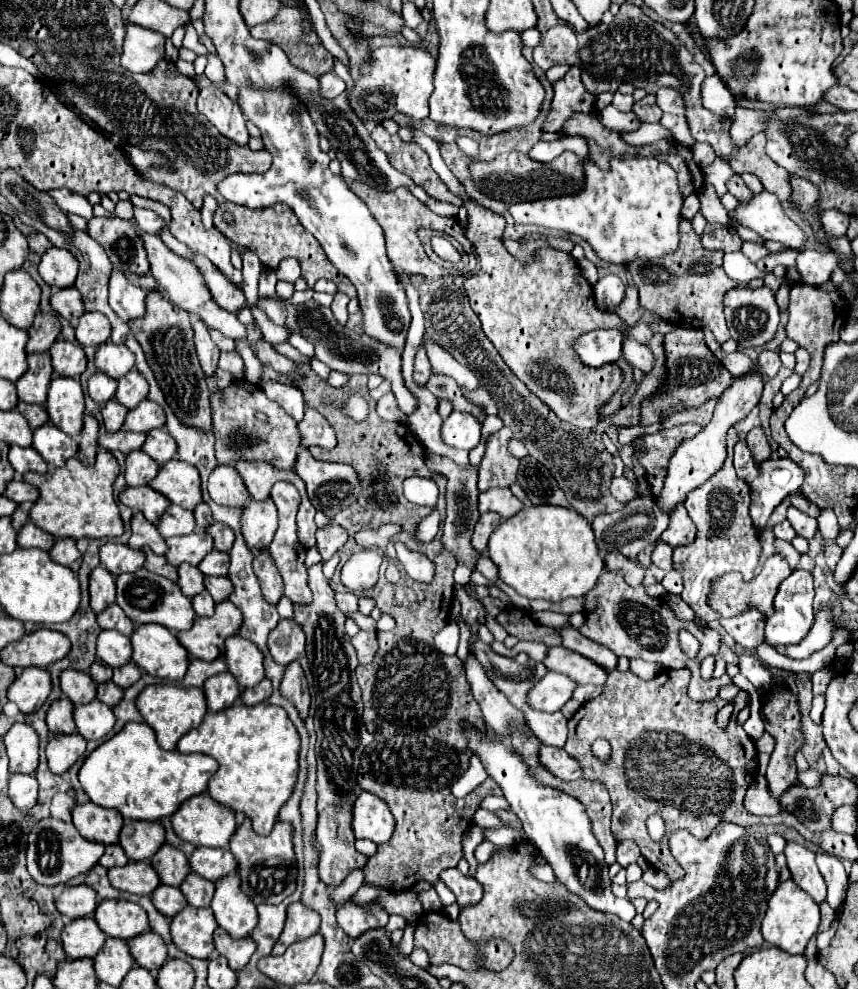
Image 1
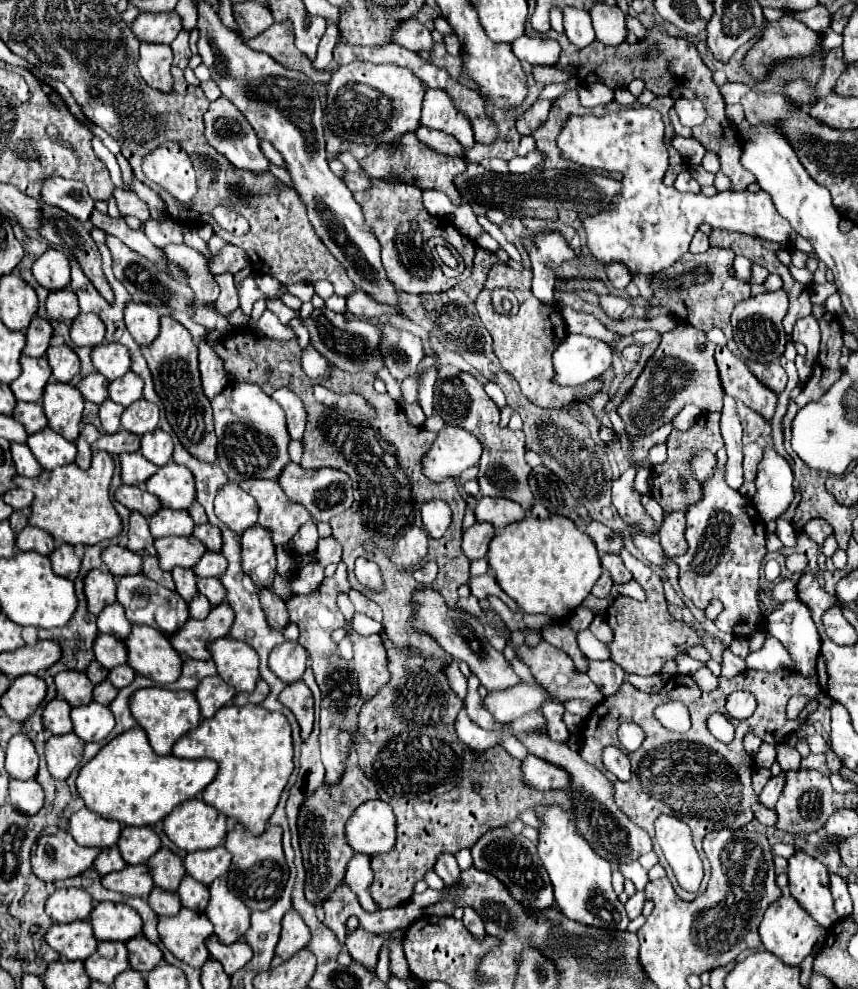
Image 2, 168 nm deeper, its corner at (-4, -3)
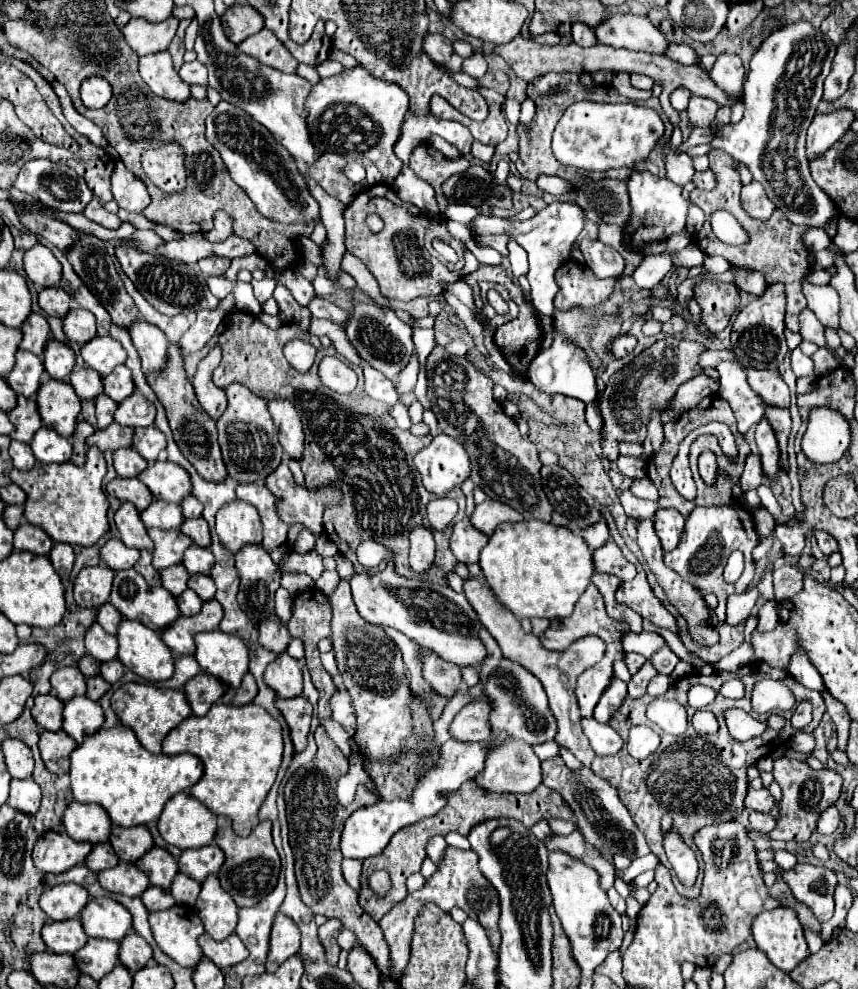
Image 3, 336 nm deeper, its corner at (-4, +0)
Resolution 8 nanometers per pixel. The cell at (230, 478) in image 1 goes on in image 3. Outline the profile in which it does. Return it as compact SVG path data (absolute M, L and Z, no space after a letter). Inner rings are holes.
M241 500L225 504L217 512L215 532L219 536L219 542L231 554L237 554L247 544L261 544L263 538L263 526L257 510L249 508L249 504L241 504Z

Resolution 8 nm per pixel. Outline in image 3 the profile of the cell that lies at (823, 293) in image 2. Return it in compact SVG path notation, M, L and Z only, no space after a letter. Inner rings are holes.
M805 308L805 310L801 312L799 320L801 320L801 336L803 336L803 340L815 342L817 346L825 346L825 336L823 336L825 328L823 328L823 324L817 320L817 316L815 316L811 310Z

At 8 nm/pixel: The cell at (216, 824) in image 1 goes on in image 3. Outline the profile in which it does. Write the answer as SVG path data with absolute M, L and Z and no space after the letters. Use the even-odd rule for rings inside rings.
M179 792L165 804L157 828L165 842L181 850L201 848L213 842L217 816L191 794Z

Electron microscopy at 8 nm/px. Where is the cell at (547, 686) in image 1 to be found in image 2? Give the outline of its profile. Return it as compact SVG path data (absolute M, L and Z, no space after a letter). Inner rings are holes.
M521 683L505 691L491 691L483 699L483 703L495 717L495 721L511 723L513 719L519 719L525 713L539 711L547 699L553 701L553 695L545 687L539 687L539 683Z

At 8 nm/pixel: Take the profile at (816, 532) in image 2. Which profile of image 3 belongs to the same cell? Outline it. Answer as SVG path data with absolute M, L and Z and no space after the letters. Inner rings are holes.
M815 532L815 538L817 538L817 544L823 550L823 554L833 554L839 550L837 540L833 536L829 536L827 532Z

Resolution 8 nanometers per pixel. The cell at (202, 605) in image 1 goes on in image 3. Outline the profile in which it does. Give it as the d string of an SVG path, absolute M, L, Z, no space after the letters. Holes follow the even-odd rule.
M185 590L181 596L177 596L177 606L183 616L197 614L201 610L201 604L203 604L201 598L197 598L197 594L193 590Z

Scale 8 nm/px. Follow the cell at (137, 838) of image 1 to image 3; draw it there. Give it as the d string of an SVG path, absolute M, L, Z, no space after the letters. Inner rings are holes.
M113 826L109 842L121 862L137 862L149 848L153 848L153 838L145 826L133 828Z

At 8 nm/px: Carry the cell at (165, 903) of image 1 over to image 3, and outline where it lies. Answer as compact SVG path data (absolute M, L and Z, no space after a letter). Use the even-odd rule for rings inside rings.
M149 886L149 888L145 890L145 894L141 896L141 900L143 900L143 904L145 904L145 908L147 908L149 912L167 910L167 908L171 908L171 906L175 904L173 896L171 896L167 890L161 890L161 888L157 888L157 886Z

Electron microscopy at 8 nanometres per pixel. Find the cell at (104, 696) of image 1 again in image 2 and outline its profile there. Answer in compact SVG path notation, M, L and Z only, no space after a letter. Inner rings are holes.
M105 679L103 683L99 683L97 687L95 687L95 693L93 693L93 699L97 701L97 703L101 703L101 705L111 705L111 701L117 697L117 689Z

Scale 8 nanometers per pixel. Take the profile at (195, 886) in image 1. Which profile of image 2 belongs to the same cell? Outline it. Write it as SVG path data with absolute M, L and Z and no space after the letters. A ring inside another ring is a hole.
M185 877L177 889L179 897L181 897L181 905L187 909L195 909L195 911L205 911L207 903L209 903L209 889L201 883L197 883L193 877Z

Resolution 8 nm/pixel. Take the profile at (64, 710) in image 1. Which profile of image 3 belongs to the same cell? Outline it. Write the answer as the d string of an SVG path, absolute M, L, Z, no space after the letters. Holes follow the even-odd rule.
M45 694L45 696L35 696L31 714L33 714L33 720L39 724L39 728L59 730L61 728L61 708L63 708L63 702L57 700L57 696Z

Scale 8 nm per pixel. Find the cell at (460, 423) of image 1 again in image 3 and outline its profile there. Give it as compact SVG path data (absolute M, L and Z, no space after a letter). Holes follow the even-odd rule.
M445 434L435 436L433 442L415 456L415 466L421 472L423 486L437 496L447 494L455 486L461 486L471 474L465 448Z

